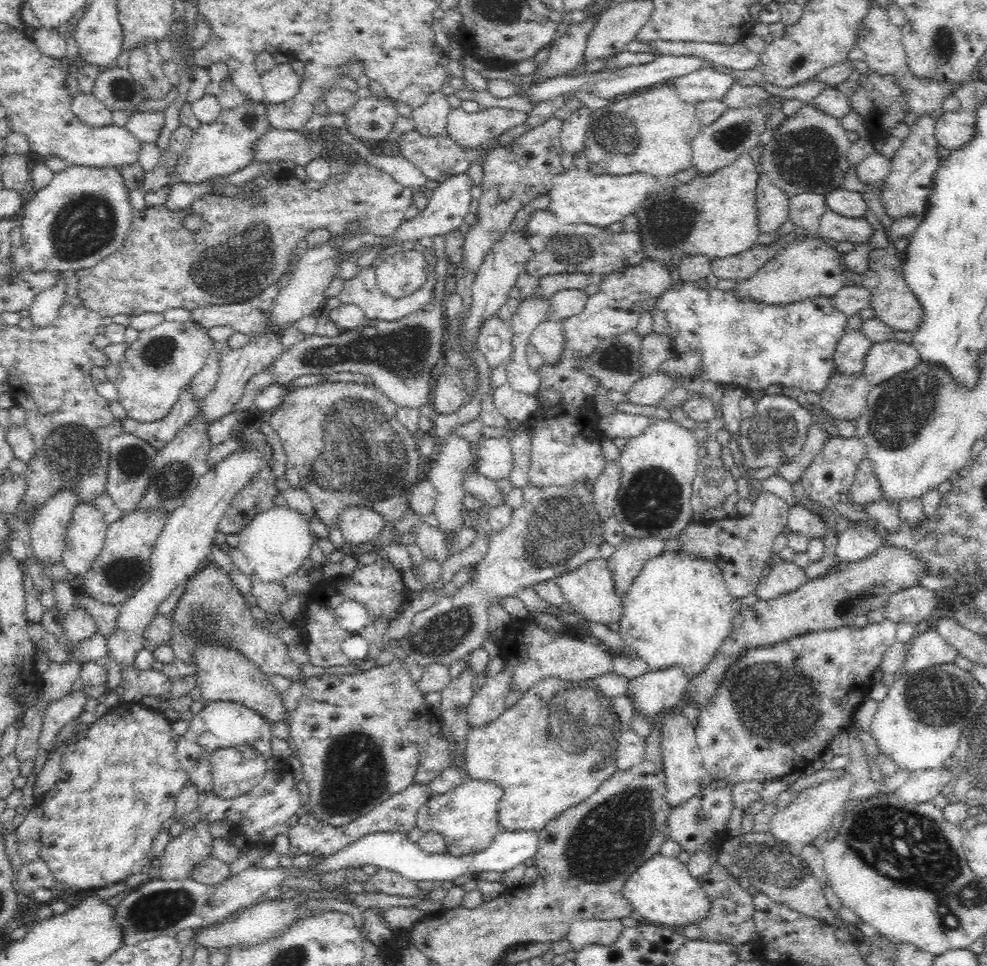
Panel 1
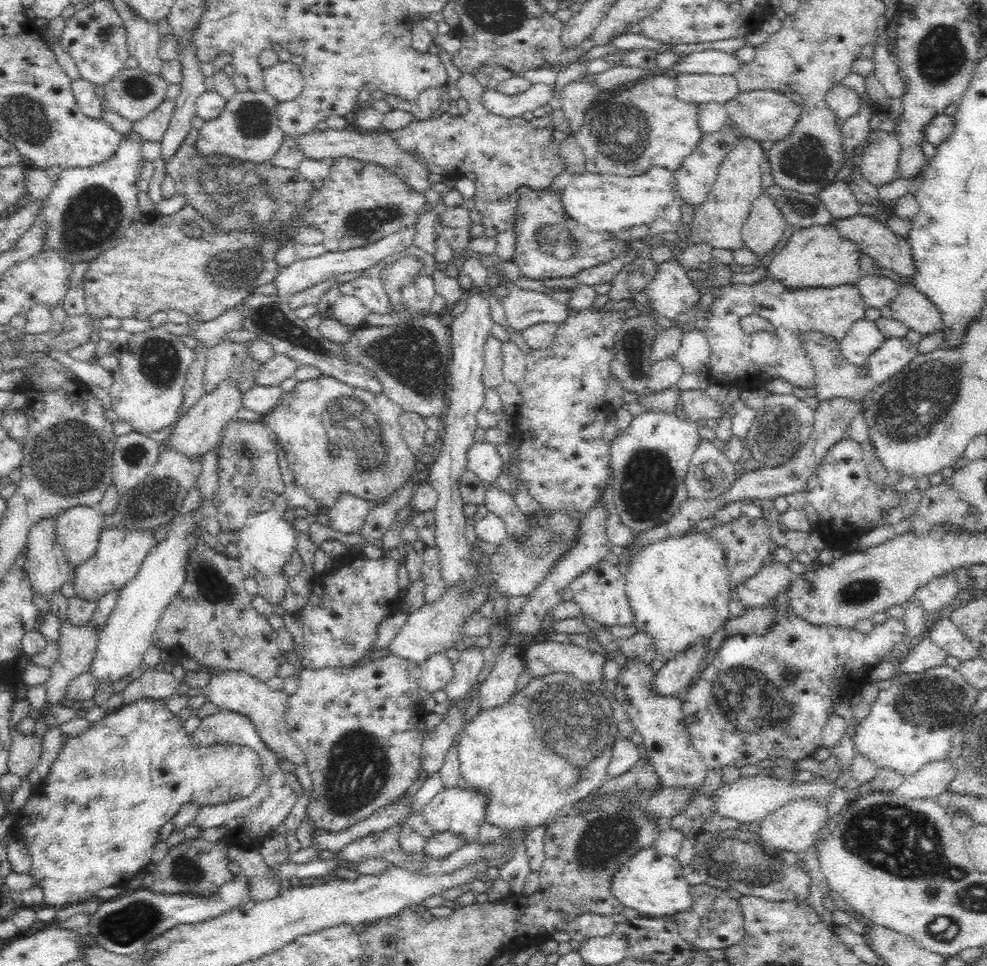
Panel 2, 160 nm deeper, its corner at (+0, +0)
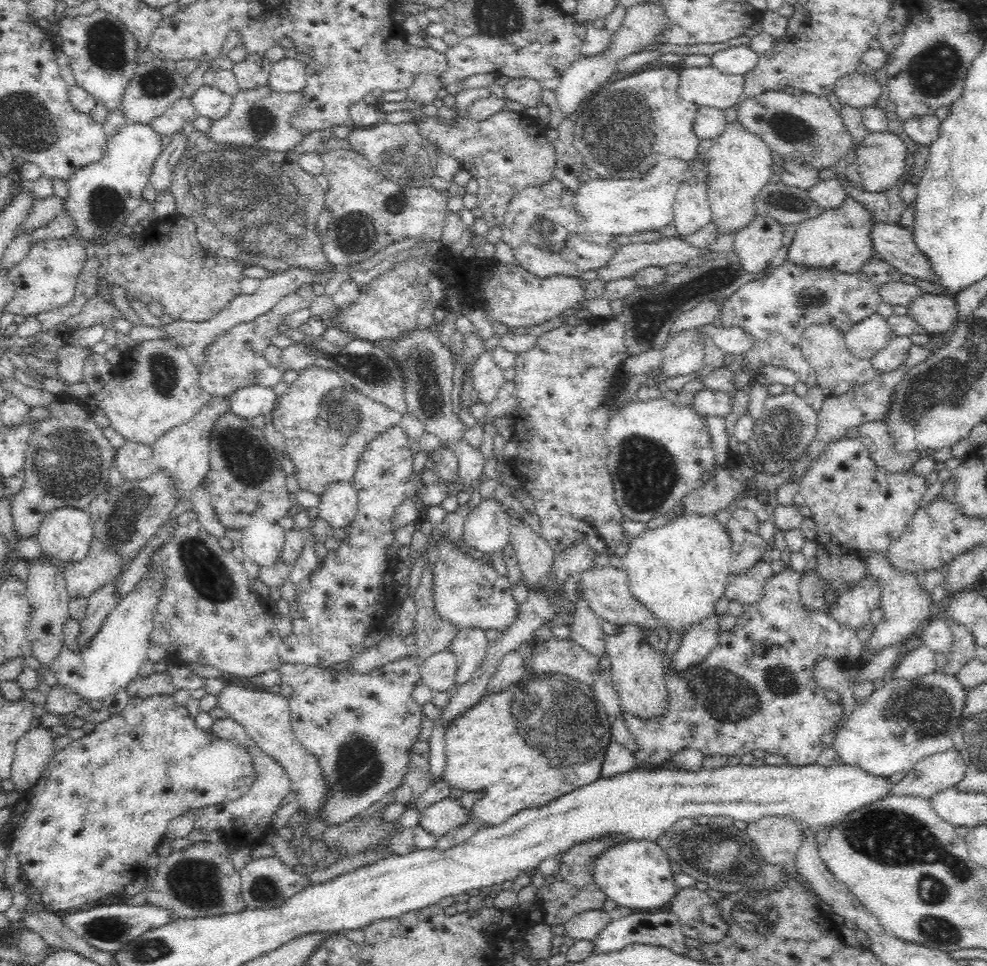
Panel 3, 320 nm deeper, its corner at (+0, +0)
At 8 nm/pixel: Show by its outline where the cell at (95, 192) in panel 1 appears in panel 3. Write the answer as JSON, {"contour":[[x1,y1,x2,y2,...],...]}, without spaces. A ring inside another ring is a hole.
{"contour":[[128,122,108,137,102,158,76,170,66,182,68,194,64,198,63,212,74,219,76,228,71,237,86,247,90,244,100,246,105,237,116,237,125,226,124,220,140,206,141,191,148,184,152,166,163,148,160,133,145,124]]}

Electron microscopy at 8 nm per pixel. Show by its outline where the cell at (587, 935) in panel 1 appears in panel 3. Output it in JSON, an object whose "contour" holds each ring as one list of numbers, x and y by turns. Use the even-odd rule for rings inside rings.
{"contour":[[603,910,581,912,564,924,567,941,588,940,593,942,612,918,613,915]]}

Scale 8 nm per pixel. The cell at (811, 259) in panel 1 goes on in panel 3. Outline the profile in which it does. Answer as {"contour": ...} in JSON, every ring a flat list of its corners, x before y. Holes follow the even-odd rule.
{"contour":[[848,194,835,209,823,209,815,217,796,225,796,235,789,246,787,258,804,267,826,267,834,271,852,274,872,256,870,234,876,220,872,213]]}

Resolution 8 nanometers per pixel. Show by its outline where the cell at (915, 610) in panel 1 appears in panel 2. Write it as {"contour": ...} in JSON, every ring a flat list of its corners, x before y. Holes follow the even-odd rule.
{"contour":[[954,572,947,573,934,580,930,580,928,584,922,586,914,592,914,596,910,601,914,601,916,605,922,605,924,612,934,613,949,605,954,597,961,593,962,589,958,582,955,582]]}

